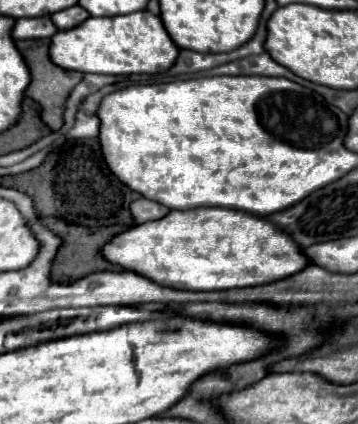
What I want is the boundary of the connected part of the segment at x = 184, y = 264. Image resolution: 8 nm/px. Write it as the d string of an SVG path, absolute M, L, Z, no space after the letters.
M222 207L170 211L162 219L134 225L104 243L100 255L108 263L138 273L158 285L188 291L264 285L294 271L298 273L306 265L306 257L298 253L298 247L286 233L278 233L262 217Z

